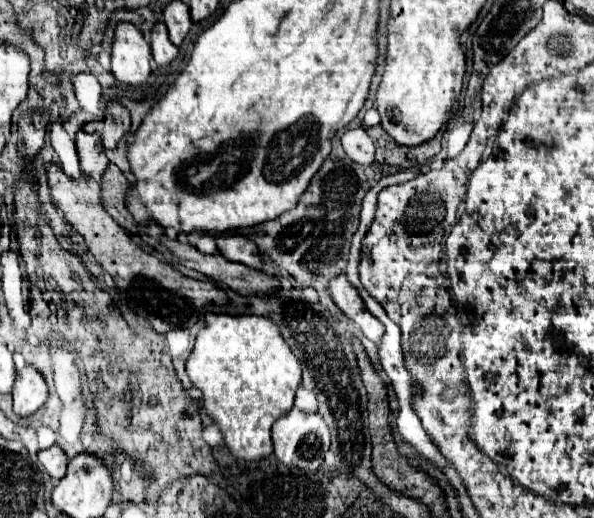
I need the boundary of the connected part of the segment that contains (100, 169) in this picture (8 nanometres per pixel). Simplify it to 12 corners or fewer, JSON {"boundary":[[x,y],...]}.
{"boundary":[[76,134],[82,174],[100,182],[108,166],[96,134]]}

